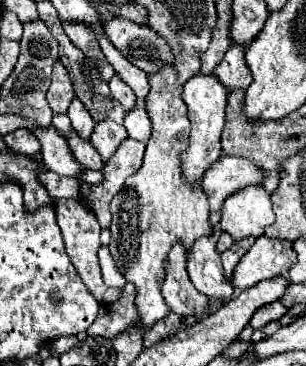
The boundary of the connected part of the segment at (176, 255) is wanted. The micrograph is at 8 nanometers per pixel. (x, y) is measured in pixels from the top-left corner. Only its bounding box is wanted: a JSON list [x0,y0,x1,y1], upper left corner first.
[161,242,209,316]

